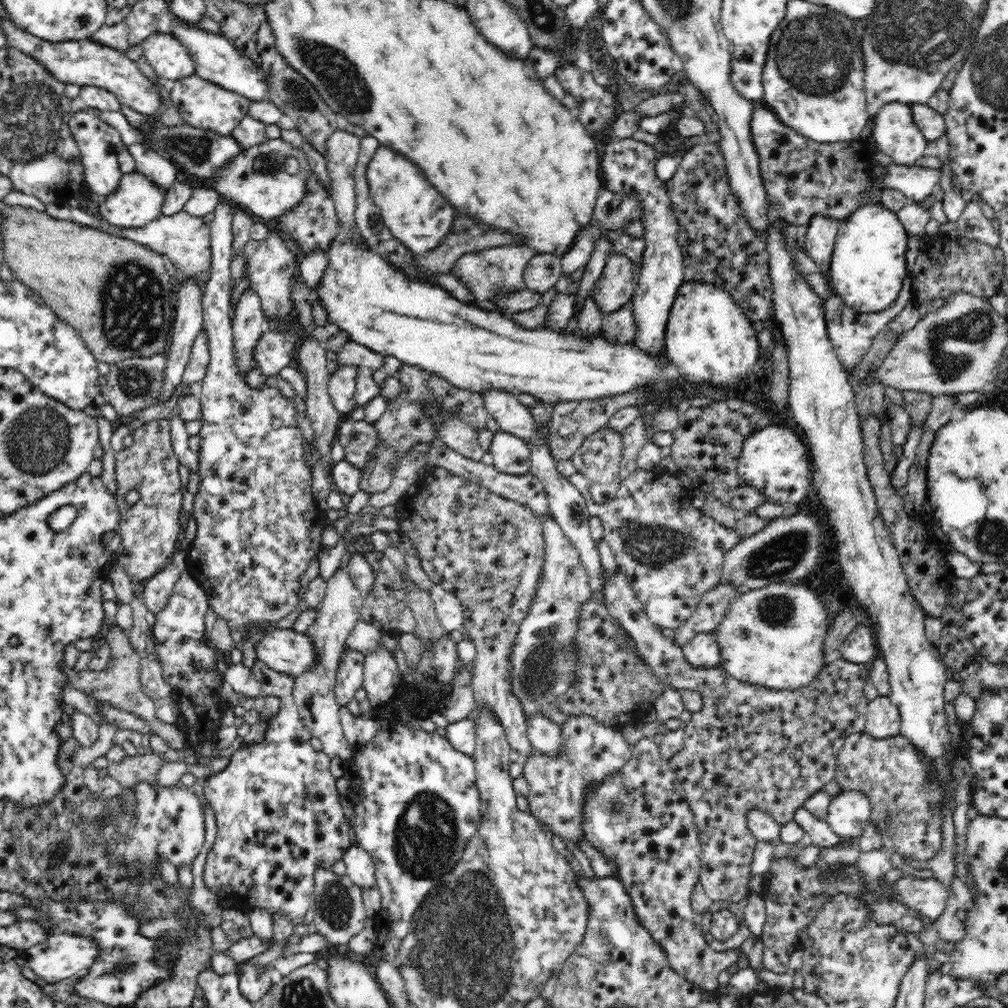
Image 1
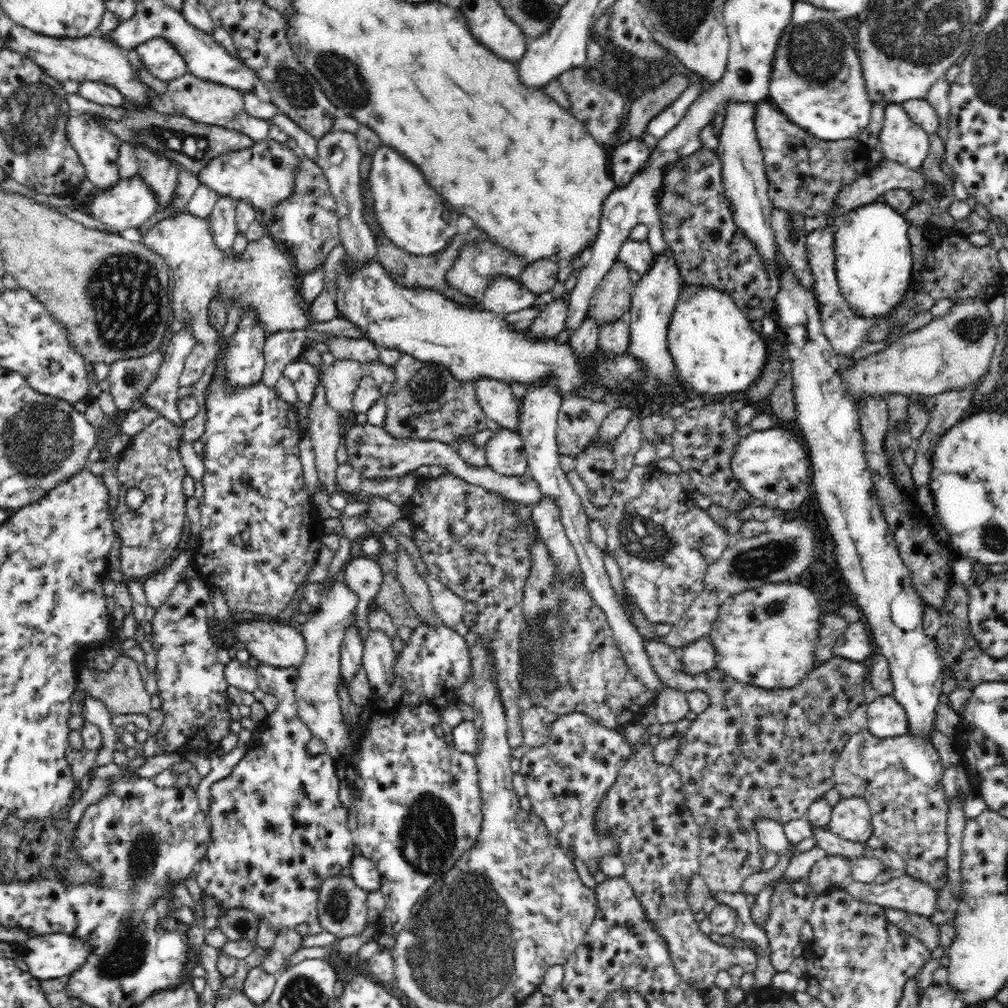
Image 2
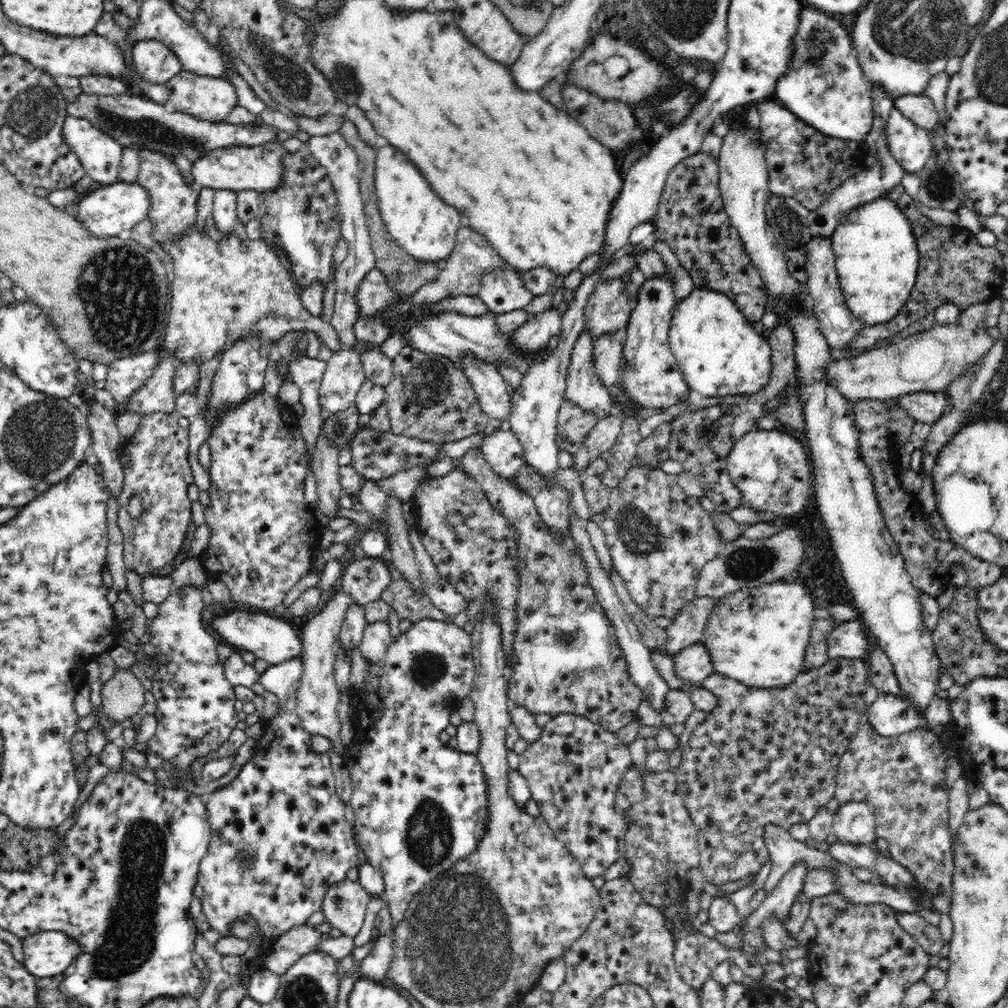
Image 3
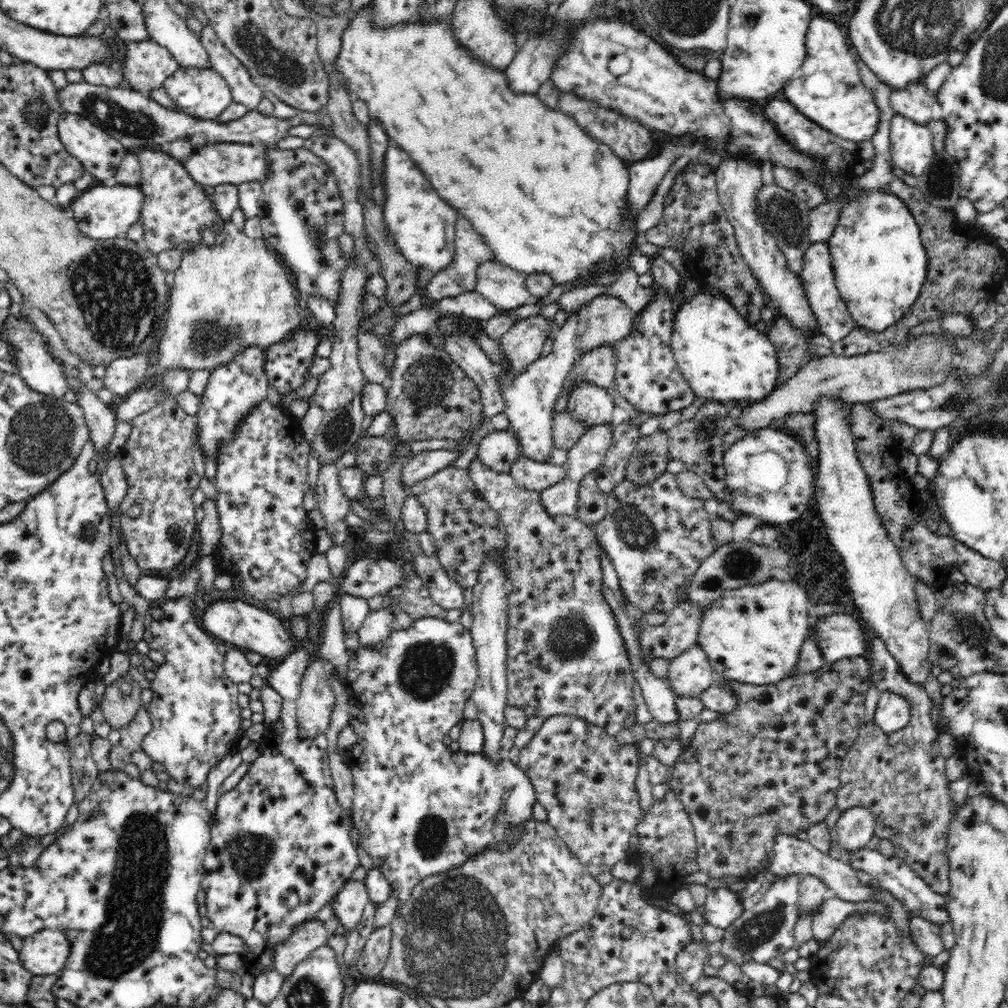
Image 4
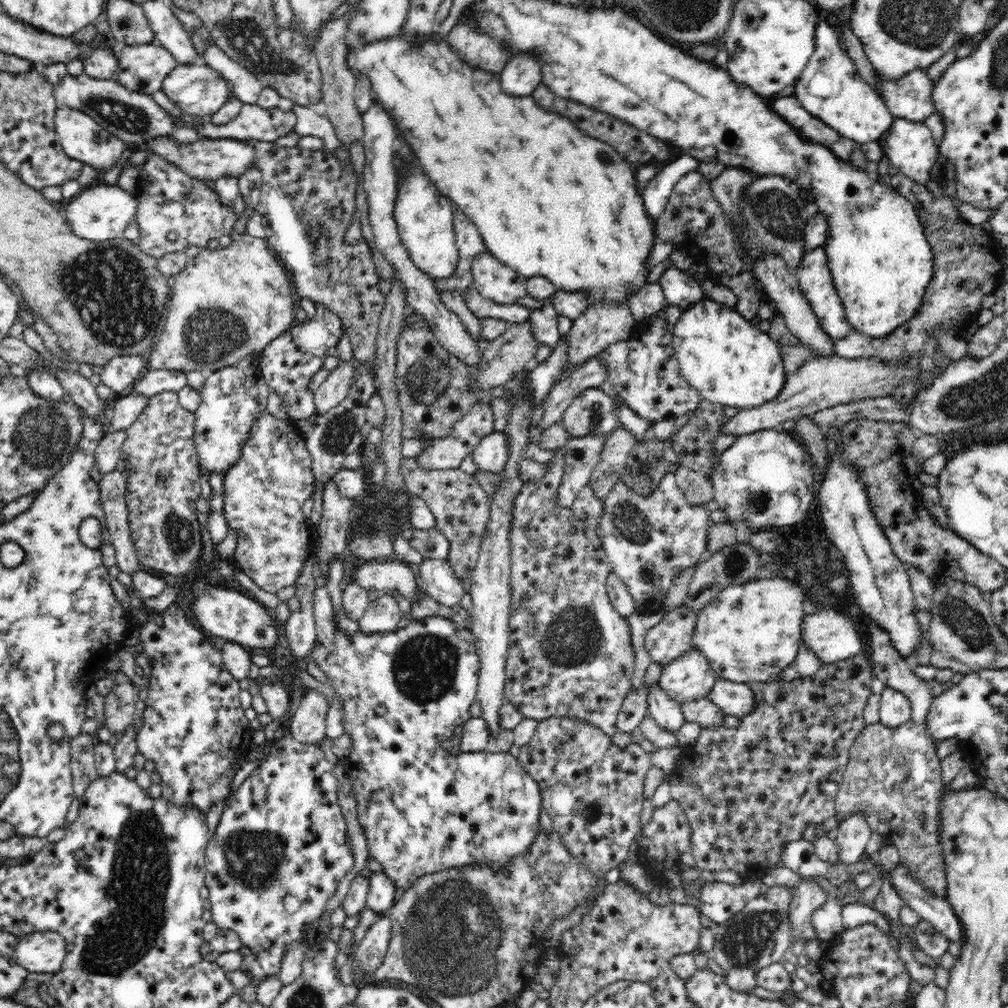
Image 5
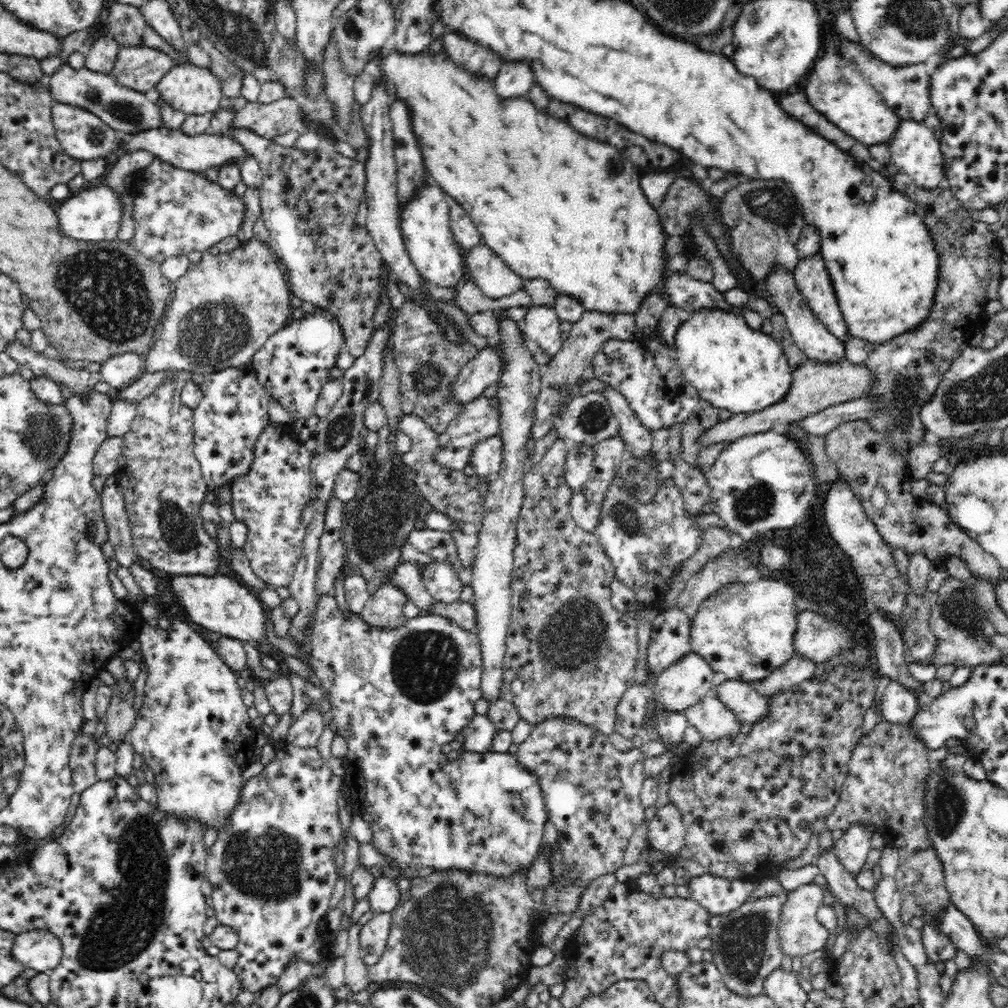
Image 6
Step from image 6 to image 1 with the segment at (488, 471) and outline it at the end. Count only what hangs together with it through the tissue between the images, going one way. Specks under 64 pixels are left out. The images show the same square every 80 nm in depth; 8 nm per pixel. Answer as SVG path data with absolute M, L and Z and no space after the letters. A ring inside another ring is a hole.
M501 431L492 439L489 449L496 470L514 476L531 472L531 450L522 439Z

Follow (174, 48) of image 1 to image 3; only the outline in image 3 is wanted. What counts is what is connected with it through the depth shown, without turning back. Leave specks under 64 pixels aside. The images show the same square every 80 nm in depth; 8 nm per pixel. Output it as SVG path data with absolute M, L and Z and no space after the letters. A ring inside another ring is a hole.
M158 40L134 43L131 56L138 74L152 84L166 84L183 70L176 54Z

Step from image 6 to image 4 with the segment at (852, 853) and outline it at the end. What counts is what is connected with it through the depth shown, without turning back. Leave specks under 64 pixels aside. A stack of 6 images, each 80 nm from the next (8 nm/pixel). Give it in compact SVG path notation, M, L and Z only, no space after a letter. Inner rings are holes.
M864 806L842 810L834 826L839 847L847 852L866 847L875 836L875 826L873 813Z

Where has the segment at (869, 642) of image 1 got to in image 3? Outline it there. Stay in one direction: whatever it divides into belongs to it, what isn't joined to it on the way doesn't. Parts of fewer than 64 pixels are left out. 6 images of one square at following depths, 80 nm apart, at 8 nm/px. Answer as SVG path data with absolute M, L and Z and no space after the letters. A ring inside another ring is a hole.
M856 618L851 622L838 624L828 636L829 658L860 659L868 652L867 630Z

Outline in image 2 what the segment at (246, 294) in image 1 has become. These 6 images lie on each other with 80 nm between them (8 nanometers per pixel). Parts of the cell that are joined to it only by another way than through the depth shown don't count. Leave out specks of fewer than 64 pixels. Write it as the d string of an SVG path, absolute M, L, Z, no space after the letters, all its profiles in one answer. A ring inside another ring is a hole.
M253 304L242 308L237 329L228 338L224 369L231 386L261 383L265 368L264 340L267 332L259 323Z

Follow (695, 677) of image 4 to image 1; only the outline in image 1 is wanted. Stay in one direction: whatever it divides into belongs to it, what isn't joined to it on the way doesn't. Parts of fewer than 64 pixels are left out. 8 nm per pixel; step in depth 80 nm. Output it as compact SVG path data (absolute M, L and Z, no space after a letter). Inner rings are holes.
M716 632L698 634L681 647L686 660L694 666L708 668L721 664L721 652Z

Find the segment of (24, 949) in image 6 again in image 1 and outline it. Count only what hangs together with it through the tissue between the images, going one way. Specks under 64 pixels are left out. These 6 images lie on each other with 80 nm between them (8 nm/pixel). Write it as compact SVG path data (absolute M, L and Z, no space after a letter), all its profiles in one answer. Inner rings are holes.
M50 933L50 936L31 949L26 949L24 961L40 978L48 983L57 983L72 977L83 977L95 964L100 954L98 941L93 937L77 933Z

